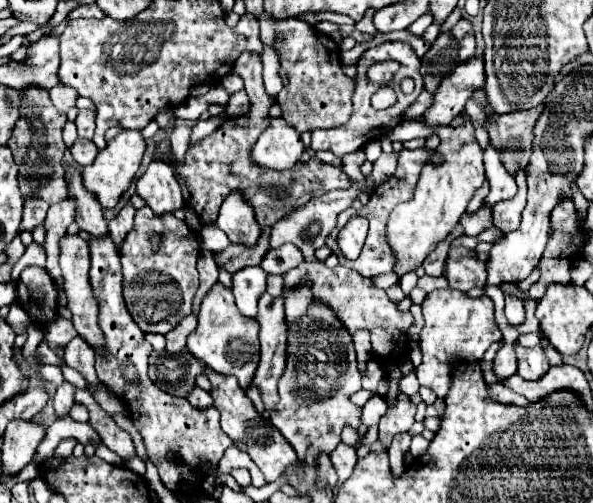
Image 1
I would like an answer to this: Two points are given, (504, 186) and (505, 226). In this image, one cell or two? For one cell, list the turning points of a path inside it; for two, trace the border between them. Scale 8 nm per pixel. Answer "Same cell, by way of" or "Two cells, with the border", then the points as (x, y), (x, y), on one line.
Two cells, with the border (492, 209), (499, 202), (510, 200), (518, 192), (515, 177)

